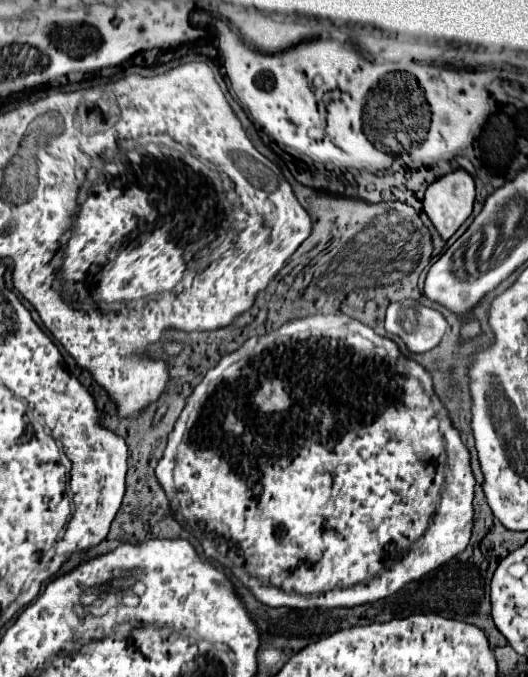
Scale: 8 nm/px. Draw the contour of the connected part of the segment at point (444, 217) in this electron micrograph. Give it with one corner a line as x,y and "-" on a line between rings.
463,168
445,174
429,184
423,198
423,210
441,234
449,240
455,230
471,216
475,202
475,182

